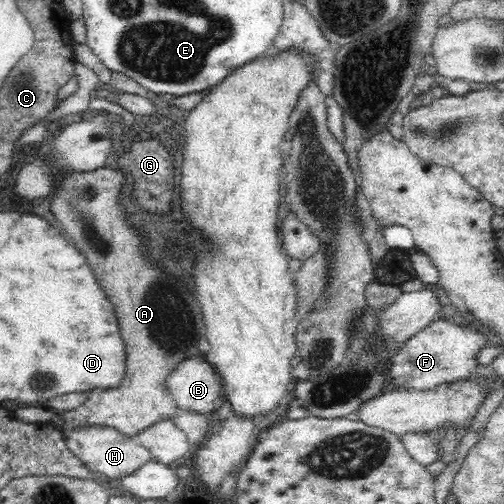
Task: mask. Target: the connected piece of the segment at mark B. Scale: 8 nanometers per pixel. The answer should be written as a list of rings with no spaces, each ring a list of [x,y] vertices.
[[[204,354],[178,362],[165,381],[177,413],[194,411],[213,416],[223,404],[221,378]]]

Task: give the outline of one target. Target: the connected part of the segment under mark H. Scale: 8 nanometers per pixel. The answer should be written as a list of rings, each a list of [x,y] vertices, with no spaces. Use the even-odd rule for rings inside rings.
[[[82,426],[81,428],[64,428],[65,445],[70,453],[78,457],[89,469],[94,469],[107,478],[108,482],[116,478],[128,477],[134,470],[138,470],[150,462],[150,451],[136,441],[134,437],[124,436],[119,430],[102,426]]]

